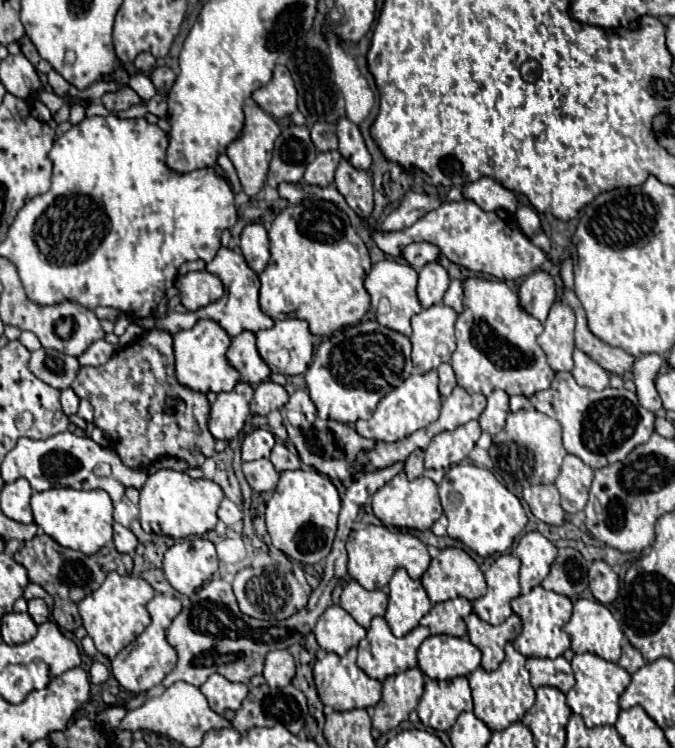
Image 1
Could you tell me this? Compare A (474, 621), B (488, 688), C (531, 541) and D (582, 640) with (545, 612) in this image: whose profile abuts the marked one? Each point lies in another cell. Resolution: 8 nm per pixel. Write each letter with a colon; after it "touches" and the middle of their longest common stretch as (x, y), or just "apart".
A: touches (521, 625)
B: touches (517, 650)
C: touches (531, 589)
D: touches (567, 622)

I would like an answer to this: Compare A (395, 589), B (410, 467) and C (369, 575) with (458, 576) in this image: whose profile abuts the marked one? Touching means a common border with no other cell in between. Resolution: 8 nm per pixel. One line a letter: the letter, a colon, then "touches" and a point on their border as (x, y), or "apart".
A: touches (426, 592)
B: apart
C: touches (425, 569)

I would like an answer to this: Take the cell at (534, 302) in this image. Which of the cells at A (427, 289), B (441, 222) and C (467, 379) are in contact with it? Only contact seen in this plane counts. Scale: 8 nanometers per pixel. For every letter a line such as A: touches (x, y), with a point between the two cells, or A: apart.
A: apart
B: touches (529, 274)
C: touches (523, 308)

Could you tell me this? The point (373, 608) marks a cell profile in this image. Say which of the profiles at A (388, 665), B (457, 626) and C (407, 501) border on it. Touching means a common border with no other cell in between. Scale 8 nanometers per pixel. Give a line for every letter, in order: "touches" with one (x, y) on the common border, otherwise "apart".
A: touches (372, 618)
B: apart
C: apart

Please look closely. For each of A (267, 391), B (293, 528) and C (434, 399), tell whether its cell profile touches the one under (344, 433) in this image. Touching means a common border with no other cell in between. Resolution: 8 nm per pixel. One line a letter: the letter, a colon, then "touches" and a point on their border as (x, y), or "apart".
A: touches (286, 402)
B: touches (321, 473)
C: touches (361, 435)

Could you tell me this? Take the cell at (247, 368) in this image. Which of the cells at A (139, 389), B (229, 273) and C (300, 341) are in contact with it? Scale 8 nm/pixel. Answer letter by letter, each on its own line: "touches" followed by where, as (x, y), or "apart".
A: apart
B: touches (242, 332)
C: touches (257, 350)

